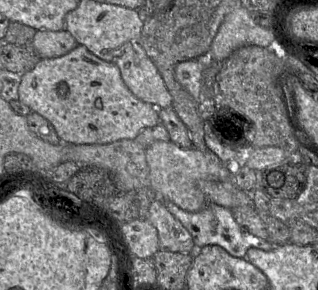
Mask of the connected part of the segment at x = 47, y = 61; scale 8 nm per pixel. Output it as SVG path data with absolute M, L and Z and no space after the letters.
M77 45L63 56L41 59L32 70L22 75L18 93L20 101L54 126L61 142L65 144L106 144L135 139L143 129L160 122L160 107L136 97L124 83L115 62L98 58L83 45Z

